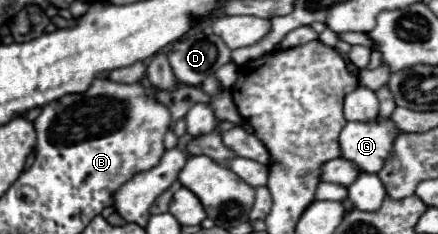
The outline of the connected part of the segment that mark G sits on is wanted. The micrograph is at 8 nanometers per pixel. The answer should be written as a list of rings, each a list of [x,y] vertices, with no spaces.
[[[391,119],[371,123],[347,123],[339,135],[341,157],[363,173],[379,173],[393,149],[399,129]]]

